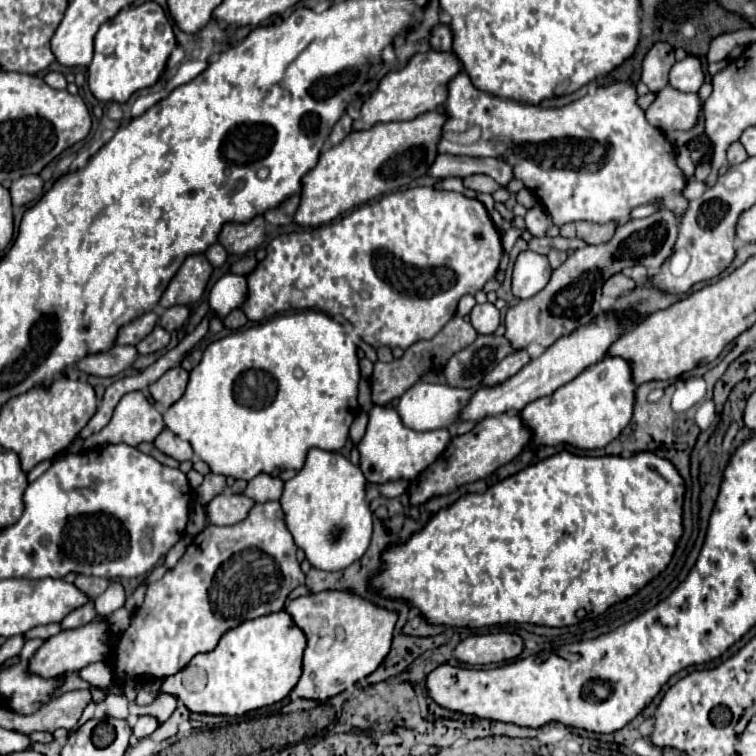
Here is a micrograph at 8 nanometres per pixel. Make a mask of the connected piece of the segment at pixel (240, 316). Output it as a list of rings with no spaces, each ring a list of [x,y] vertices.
[[[240,308],[232,310],[232,312],[224,318],[224,326],[226,326],[228,330],[240,330],[246,322],[248,322],[248,318],[246,318],[246,314],[244,314]]]

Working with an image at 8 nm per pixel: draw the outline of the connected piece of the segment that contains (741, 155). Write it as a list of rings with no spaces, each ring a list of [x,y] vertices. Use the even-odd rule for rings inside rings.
[[[734,142],[734,144],[728,148],[728,162],[730,162],[730,164],[740,164],[740,162],[744,162],[744,160],[748,160],[748,154],[746,154],[744,146],[742,146],[740,142]]]

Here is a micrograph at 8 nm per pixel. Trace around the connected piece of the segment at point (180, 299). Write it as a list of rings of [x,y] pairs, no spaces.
[[[204,254],[186,258],[184,266],[180,266],[180,270],[176,272],[176,278],[172,278],[166,292],[162,294],[158,306],[166,310],[176,304],[198,302],[206,290],[210,274],[212,274],[212,264],[206,260]]]

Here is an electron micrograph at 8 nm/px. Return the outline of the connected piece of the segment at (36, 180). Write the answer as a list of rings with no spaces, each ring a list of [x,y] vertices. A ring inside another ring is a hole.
[[[28,174],[24,178],[18,178],[12,182],[10,186],[10,194],[12,194],[12,204],[14,206],[24,206],[36,198],[42,196],[42,178],[36,174]]]

